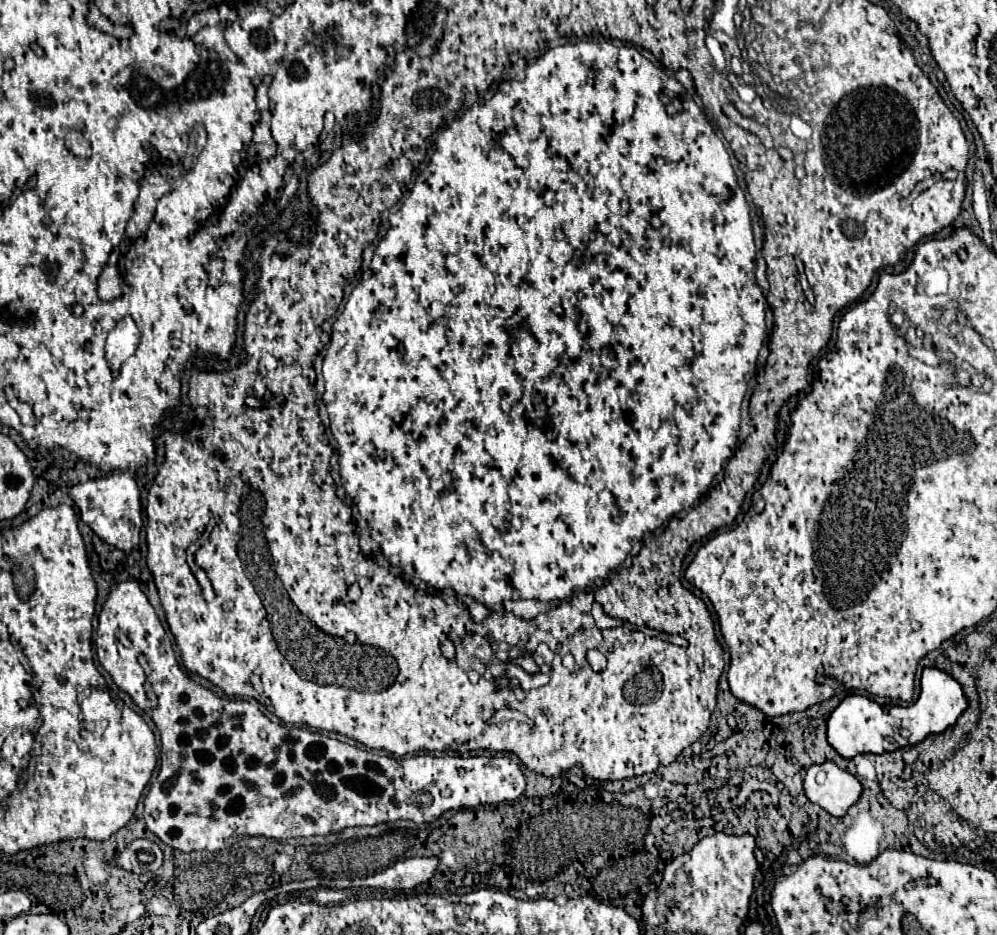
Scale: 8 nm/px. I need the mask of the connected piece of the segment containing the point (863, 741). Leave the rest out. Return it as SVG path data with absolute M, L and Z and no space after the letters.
M926 667L922 671L920 681L922 681L920 697L912 705L906 705L906 707L898 707L898 705L884 707L862 695L844 697L842 703L830 713L826 721L828 743L842 757L852 759L862 753L896 751L906 745L914 745L932 733L942 733L950 725L954 725L956 719L962 715L962 711L968 707L960 683L936 667Z

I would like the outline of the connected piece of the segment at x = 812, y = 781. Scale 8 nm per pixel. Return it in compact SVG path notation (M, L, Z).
M826 761L808 769L804 777L804 793L810 803L820 805L830 815L844 817L862 795L862 785L854 775L842 771L836 763Z

